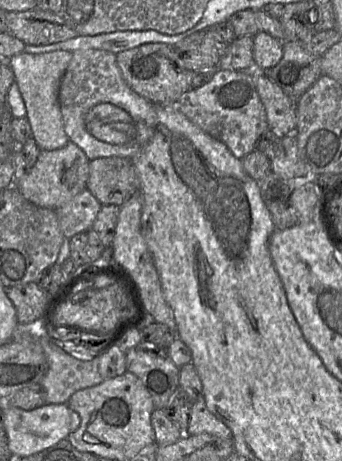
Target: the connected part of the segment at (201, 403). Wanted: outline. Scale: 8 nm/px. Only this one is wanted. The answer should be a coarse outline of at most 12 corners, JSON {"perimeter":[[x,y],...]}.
{"perimeter":[[193,401],[187,434],[233,439],[232,431],[206,407]]}

